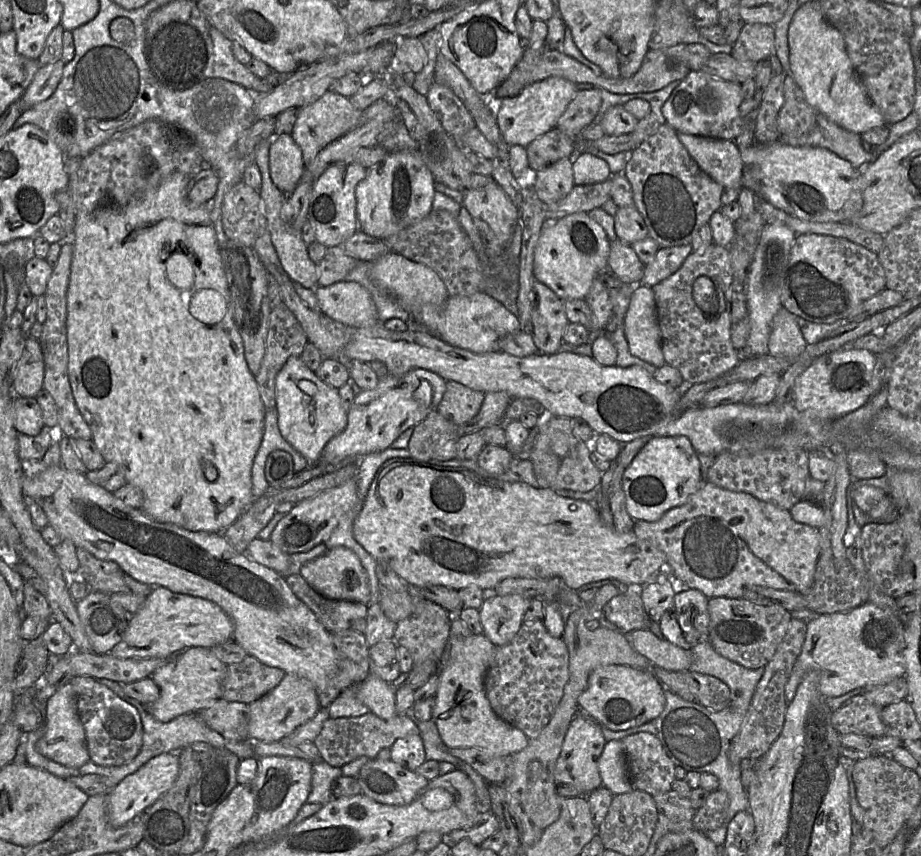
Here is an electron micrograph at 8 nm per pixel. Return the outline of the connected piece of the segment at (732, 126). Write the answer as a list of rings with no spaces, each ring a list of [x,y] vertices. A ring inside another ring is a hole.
[[[699,69],[690,71],[679,82],[662,106],[662,113],[666,118],[667,124],[676,132],[734,141],[743,130],[743,117],[739,111],[743,100],[741,84],[713,77]]]

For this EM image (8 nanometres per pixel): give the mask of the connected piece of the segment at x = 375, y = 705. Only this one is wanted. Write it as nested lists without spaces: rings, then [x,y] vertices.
[[[401,673],[392,683],[382,680],[375,674],[369,675],[352,686],[356,698],[377,717],[389,720],[396,717],[396,688],[404,684],[408,674]]]

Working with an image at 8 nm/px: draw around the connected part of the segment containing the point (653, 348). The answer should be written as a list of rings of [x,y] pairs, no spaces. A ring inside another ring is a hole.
[[[639,285],[624,319],[624,332],[632,355],[660,368],[666,364],[652,287]]]

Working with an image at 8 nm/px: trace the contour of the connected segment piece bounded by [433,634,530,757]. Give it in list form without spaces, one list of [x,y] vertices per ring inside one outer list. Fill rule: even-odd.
[[[484,634],[465,639],[449,636],[439,662],[439,685],[435,694],[433,720],[447,747],[479,748],[495,757],[512,756],[529,744],[530,739],[518,728],[501,719],[492,709],[485,690],[485,676],[496,652]]]

